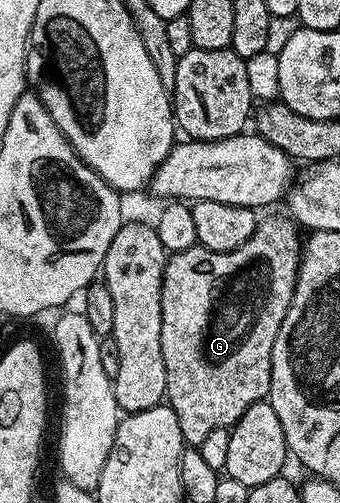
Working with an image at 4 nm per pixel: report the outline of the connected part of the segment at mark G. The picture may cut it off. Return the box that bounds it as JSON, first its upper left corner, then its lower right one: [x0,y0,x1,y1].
[161,217,303,448]

